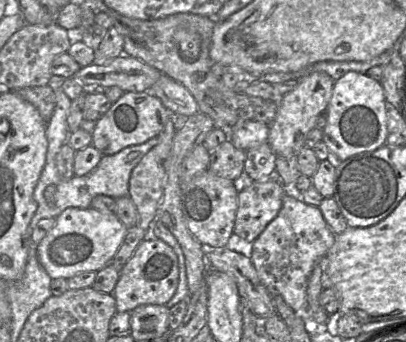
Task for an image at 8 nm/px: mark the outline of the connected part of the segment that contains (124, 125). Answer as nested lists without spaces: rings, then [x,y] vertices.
[[[151,91],[124,92],[96,121],[92,133],[92,145],[103,155],[111,155],[126,147],[145,143],[159,136],[171,113],[173,112],[168,110]]]

